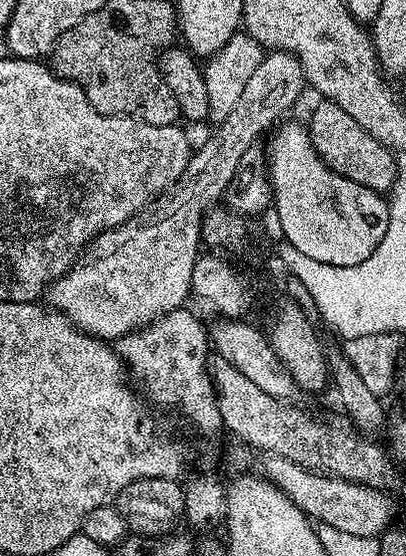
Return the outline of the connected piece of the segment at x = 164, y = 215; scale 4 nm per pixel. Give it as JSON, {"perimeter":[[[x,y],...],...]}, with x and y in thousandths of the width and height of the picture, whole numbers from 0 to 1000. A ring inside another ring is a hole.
{"perimeter":[[[704,92],[648,97],[640,117],[631,117],[631,131],[621,131],[621,138],[601,146],[596,173],[571,194],[571,203],[562,203],[562,210],[552,210],[552,218],[525,230],[530,236],[520,239],[517,252],[490,272],[485,266],[470,277],[458,309],[424,342],[382,356],[315,397],[273,415],[259,415],[254,423],[239,423],[192,471],[113,518],[108,531],[116,540],[123,536],[121,550],[160,567],[200,595],[214,595],[254,613],[288,613],[300,603],[347,595],[382,574],[401,572],[414,561],[446,554],[456,547],[448,543],[458,536],[466,540],[473,531],[473,484],[493,464],[488,444],[498,437],[500,385],[549,356],[557,338],[576,324],[591,282],[601,282],[601,275],[611,275],[611,268],[638,255],[635,243],[650,241],[655,234],[663,237],[756,156],[732,99],[714,99]]]}

